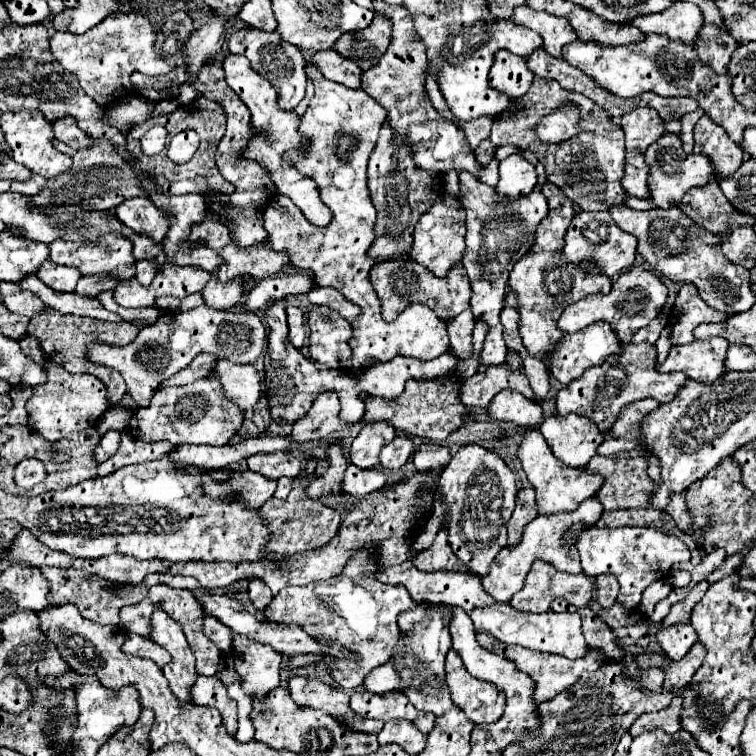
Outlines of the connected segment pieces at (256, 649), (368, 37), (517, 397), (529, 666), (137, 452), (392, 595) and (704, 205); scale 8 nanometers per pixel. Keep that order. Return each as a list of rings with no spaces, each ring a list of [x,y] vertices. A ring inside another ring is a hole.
[[[233,633],[233,647],[235,647],[235,669],[243,679],[243,689],[251,693],[251,697],[261,697],[271,689],[279,687],[281,677],[281,653],[273,647],[257,643],[245,635]]]
[[[375,13],[373,23],[361,33],[345,33],[335,45],[335,51],[355,61],[363,71],[379,63],[391,41],[391,19],[383,13]]]
[[[511,389],[499,392],[487,409],[487,415],[491,419],[513,421],[515,425],[521,425],[521,427],[537,425],[541,423],[541,417],[543,417],[541,405],[537,401],[529,401],[521,393]]]
[[[477,633],[477,643],[479,643],[481,647],[485,647],[487,651],[491,651],[491,653],[501,653],[501,655],[505,655],[507,659],[515,661],[515,665],[517,665],[521,671],[529,673],[529,675],[535,679],[535,685],[537,685],[537,691],[535,691],[535,697],[533,697],[537,703],[549,701],[549,699],[553,699],[555,695],[559,695],[563,689],[567,689],[567,687],[571,687],[573,683],[577,683],[577,679],[581,677],[583,671],[597,671],[597,669],[603,665],[603,661],[597,661],[597,657],[603,657],[603,653],[597,651],[597,649],[593,649],[593,653],[587,653],[587,655],[581,657],[581,659],[573,659],[573,661],[571,661],[571,659],[567,659],[567,657],[557,657],[557,655],[551,655],[551,653],[537,653],[537,651],[525,649],[525,647],[521,647],[521,645],[505,645],[505,643],[497,641],[497,639],[495,639],[493,635],[489,635],[489,633]]]
[[[125,431],[125,433],[121,435],[121,449],[117,451],[117,455],[113,455],[113,459],[101,463],[101,467],[97,469],[97,477],[111,475],[113,471],[117,471],[119,467],[125,467],[125,465],[161,459],[163,455],[171,453],[173,449],[175,449],[175,445],[169,443],[169,441],[145,443],[145,441],[137,441],[133,435],[129,435],[129,433]]]
[[[371,551],[355,553],[353,561],[349,561],[349,565],[343,569],[341,577],[309,583],[305,587],[285,587],[273,597],[269,609],[265,609],[267,621],[297,623],[315,641],[337,643],[353,653],[351,659],[337,659],[327,663],[327,673],[343,689],[357,689],[363,685],[363,679],[371,669],[389,661],[393,647],[403,637],[397,625],[397,617],[401,611],[415,607],[405,589],[377,581],[377,571],[379,567],[373,561]]]
[[[709,181],[709,185],[701,189],[689,189],[685,197],[677,203],[677,207],[689,215],[703,229],[725,237],[729,225],[753,225],[755,217],[745,213],[737,213],[727,197],[721,193],[717,181]]]

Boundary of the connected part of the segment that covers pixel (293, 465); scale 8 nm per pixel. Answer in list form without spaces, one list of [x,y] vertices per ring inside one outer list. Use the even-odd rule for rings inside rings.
[[[289,451],[257,453],[247,459],[247,467],[269,479],[279,479],[281,475],[299,475],[301,473],[301,461]]]

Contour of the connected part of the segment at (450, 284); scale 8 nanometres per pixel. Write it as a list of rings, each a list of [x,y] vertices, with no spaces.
[[[395,259],[387,263],[377,263],[371,273],[371,283],[381,299],[381,313],[385,321],[393,321],[393,317],[403,313],[403,309],[411,303],[423,303],[431,307],[437,313],[437,317],[441,317],[443,321],[451,321],[453,317],[457,317],[469,307],[469,299],[471,299],[469,277],[463,265],[457,265],[457,269],[449,273],[449,277],[439,279],[439,277],[433,277],[429,271],[421,269],[421,265],[413,265],[413,261]]]

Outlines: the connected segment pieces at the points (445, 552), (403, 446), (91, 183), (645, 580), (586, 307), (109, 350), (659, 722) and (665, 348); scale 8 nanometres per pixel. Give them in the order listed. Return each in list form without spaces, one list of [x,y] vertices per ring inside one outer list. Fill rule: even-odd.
[[[441,529],[441,533],[437,533],[431,549],[419,553],[413,559],[413,565],[421,571],[427,571],[427,573],[429,571],[467,571],[467,567],[461,565],[461,561],[457,561],[457,557],[449,549],[445,529]]]
[[[399,435],[381,451],[381,465],[389,471],[401,469],[409,461],[411,453],[413,453],[413,443],[407,437]]]
[[[53,139],[53,145],[61,153],[67,153],[73,159],[73,165],[61,175],[49,179],[39,193],[29,197],[27,201],[29,207],[45,209],[45,207],[59,207],[59,205],[81,205],[87,211],[105,211],[105,209],[111,211],[123,199],[143,195],[141,189],[137,189],[137,177],[135,177],[133,165],[129,165],[127,161],[121,161],[121,155],[113,151],[113,145],[105,145],[105,141],[95,141],[89,153],[69,149],[69,145],[57,139]]]
[[[593,527],[577,537],[577,549],[581,555],[583,573],[603,575],[613,573],[621,583],[617,601],[621,605],[637,607],[641,603],[643,591],[659,579],[665,579],[675,563],[689,561],[689,547],[675,535],[667,535],[651,527]]]
[[[633,267],[625,273],[621,273],[613,281],[609,295],[589,295],[589,297],[583,297],[581,301],[569,305],[569,309],[565,309],[565,313],[557,321],[557,327],[563,333],[573,333],[573,331],[585,329],[587,325],[591,325],[595,321],[613,321],[613,325],[621,325],[621,339],[625,343],[629,343],[635,331],[649,325],[649,321],[653,317],[657,317],[657,313],[665,305],[665,299],[667,299],[667,287],[659,281],[659,277],[647,269]]]
[[[201,305],[189,311],[175,311],[175,313],[161,315],[157,325],[149,325],[141,329],[135,341],[123,347],[93,339],[85,347],[85,359],[119,371],[127,383],[127,393],[141,409],[141,407],[149,407],[149,401],[161,381],[185,369],[199,353],[211,353],[219,359],[229,359],[233,363],[253,363],[261,355],[267,343],[265,329],[261,333],[255,333],[253,327],[255,327],[253,315],[243,315],[241,321],[241,313],[233,313],[233,311],[217,313],[207,305]]]
[[[673,697],[671,705],[663,711],[657,713],[647,713],[641,715],[629,729],[629,733],[633,737],[645,733],[645,731],[653,731],[653,729],[663,729],[665,733],[675,733],[679,731],[679,713],[681,713],[681,697]]]
[[[665,327],[663,331],[661,331],[661,337],[657,339],[657,353],[659,353],[659,361],[663,361],[665,357],[667,357],[667,353],[669,353],[669,349],[671,349],[671,341],[669,341],[669,337],[671,337],[671,327]]]

